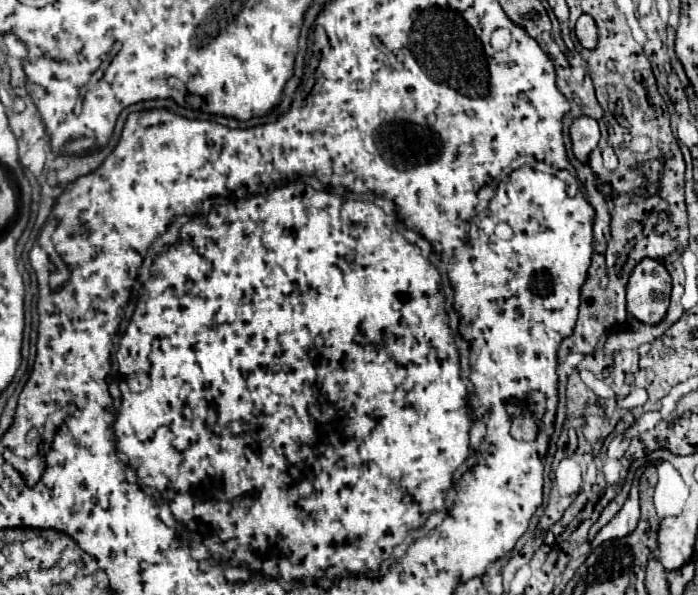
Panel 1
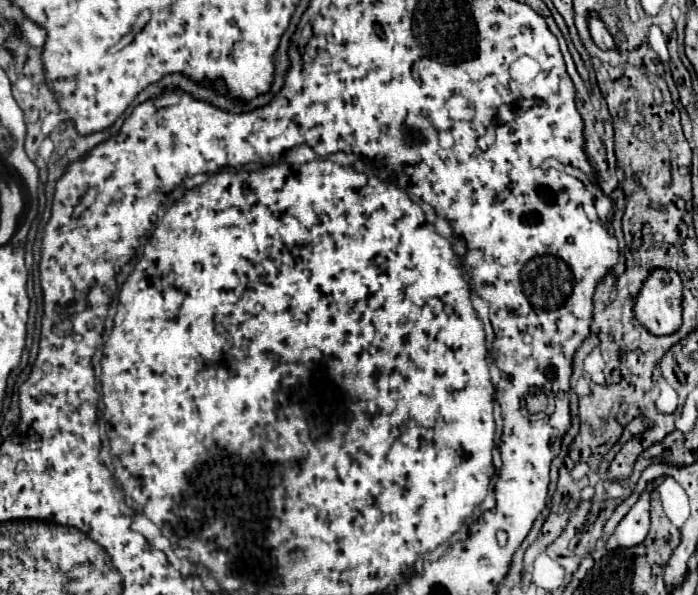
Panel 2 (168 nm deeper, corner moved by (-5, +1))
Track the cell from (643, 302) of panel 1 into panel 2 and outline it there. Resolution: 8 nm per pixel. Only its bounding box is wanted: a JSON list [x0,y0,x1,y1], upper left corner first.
[634,269,682,335]

